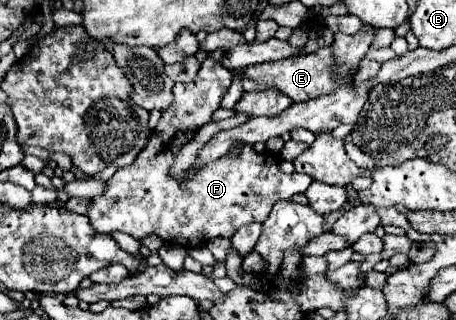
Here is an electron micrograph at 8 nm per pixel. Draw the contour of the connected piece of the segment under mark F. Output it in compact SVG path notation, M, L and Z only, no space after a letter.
M206 59L196 75L194 81L190 83L176 83L174 85L174 105L162 113L162 119L150 137L146 149L138 155L138 159L124 169L118 169L116 175L108 181L108 189L102 197L96 197L92 207L88 209L88 219L94 231L98 233L114 233L114 231L124 231L132 235L134 239L142 239L148 235L158 235L162 241L172 243L172 245L182 245L186 249L198 247L206 243L208 239L214 237L232 237L242 225L246 223L264 223L270 215L270 209L274 203L282 199L292 199L296 193L304 193L312 179L302 173L292 173L286 175L278 167L278 155L272 153L272 157L264 157L264 153L254 153L250 145L240 145L232 153L220 157L214 163L208 163L200 173L196 173L192 179L170 179L168 169L178 155L178 151L186 143L186 133L202 127L212 119L212 113L220 107L222 97L226 95L228 87L232 83L232 73L222 67L222 63L214 59Z

